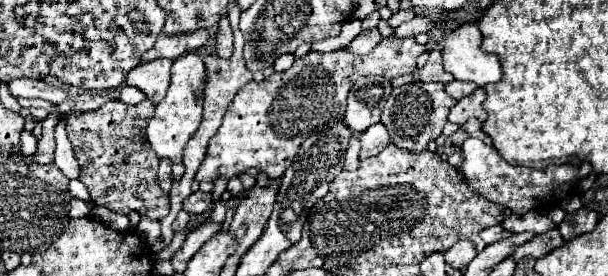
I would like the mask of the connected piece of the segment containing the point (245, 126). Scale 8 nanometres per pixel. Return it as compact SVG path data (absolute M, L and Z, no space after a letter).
M384 38L370 54L356 56L346 50L328 54L308 52L294 60L294 64L282 72L272 74L262 82L248 82L230 102L224 122L218 134L208 144L206 158L196 174L198 182L214 180L218 176L232 178L248 168L256 168L268 174L268 178L280 178L290 166L298 146L316 130L330 122L344 120L346 96L352 84L360 76L378 74L388 80L410 74L416 68L416 58L426 52L428 46L420 46L414 38Z

